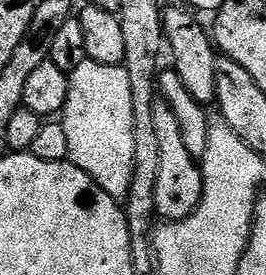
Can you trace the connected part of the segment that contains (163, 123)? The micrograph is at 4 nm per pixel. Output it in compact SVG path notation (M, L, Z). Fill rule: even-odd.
M163 100L155 101L152 121L156 128L156 137L160 143L160 180L154 193L154 207L159 219L166 222L182 222L190 218L198 209L202 199L204 170L188 152L181 136L180 123L169 104Z

